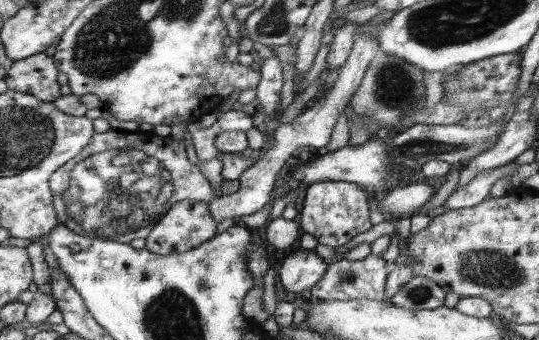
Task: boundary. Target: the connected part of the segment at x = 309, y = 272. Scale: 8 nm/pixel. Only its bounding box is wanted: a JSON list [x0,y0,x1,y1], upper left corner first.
[277,248,326,293]

